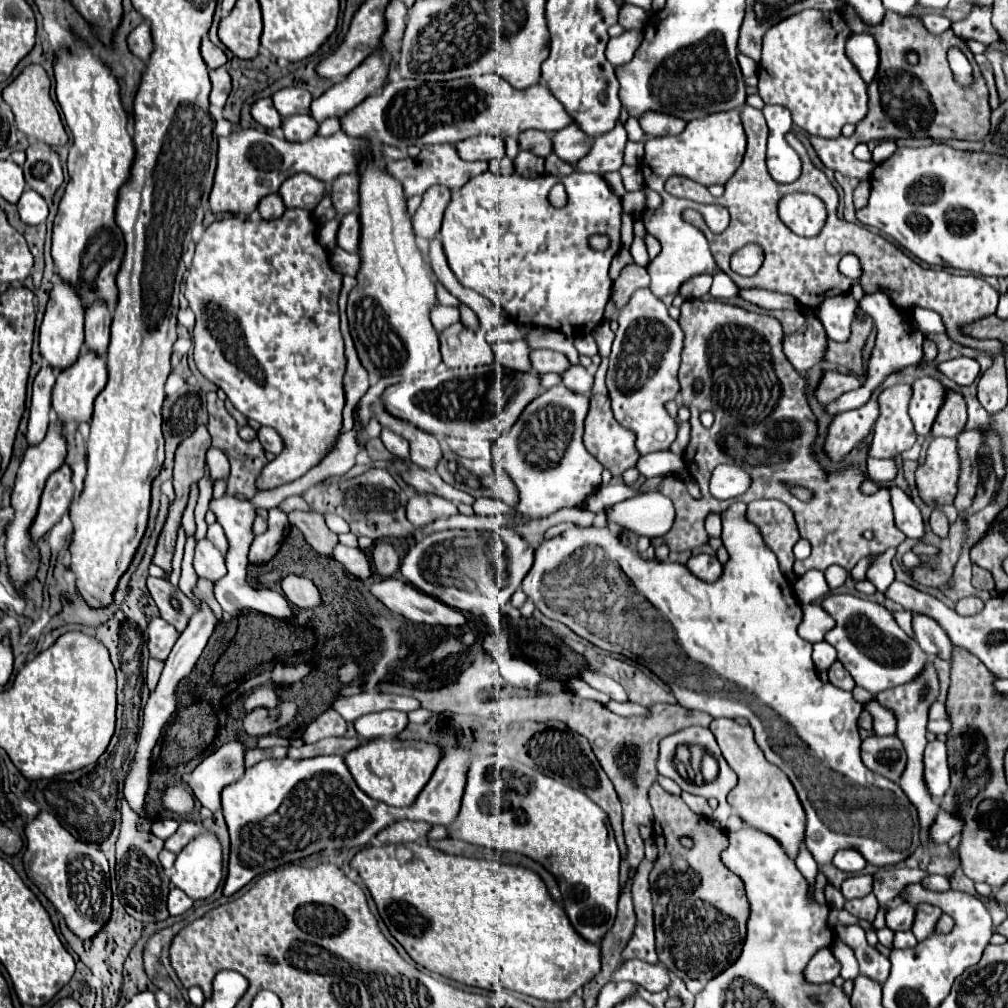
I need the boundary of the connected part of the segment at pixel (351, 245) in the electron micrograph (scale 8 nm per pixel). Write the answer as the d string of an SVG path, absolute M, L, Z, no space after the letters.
M348 213L340 221L338 229L338 245L346 251L358 251L360 247L360 215Z

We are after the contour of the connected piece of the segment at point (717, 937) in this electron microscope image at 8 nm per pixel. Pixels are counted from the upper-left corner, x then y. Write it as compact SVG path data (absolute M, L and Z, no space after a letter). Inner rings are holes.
M658 783L650 787L650 805L654 809L654 841L658 845L658 859L650 873L654 917L656 917L656 951L658 951L660 963L664 963L678 977L700 979L702 983L706 983L738 959L746 939L746 921L750 917L750 903L748 903L742 879L730 873L726 865L722 865L720 853L728 845L728 837L724 829L710 825L706 817L690 811L690 807L682 801L680 795L666 793ZM682 835L688 835L694 839L692 849L686 849L680 845Z

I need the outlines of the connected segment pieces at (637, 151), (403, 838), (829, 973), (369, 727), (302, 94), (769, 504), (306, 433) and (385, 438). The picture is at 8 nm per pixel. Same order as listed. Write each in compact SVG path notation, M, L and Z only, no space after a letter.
M628 141L626 143L626 153L624 153L624 163L626 165L636 165L644 155L644 141Z
M402 819L402 821L394 821L394 825L388 825L386 829L382 829L376 839L380 843L412 843L412 841L422 841L428 833L430 825L422 823L422 821L410 821L410 819Z
M826 947L826 949L820 949L810 959L804 975L806 975L806 981L810 983L828 983L840 975L840 963L832 955L832 951Z
M378 711L362 715L354 721L354 727L362 739L376 739L376 737L396 737L406 729L408 715L404 711Z
M286 87L272 95L274 105L282 117L290 117L296 113L310 113L312 93L300 87Z
M776 499L752 501L748 505L748 519L760 527L766 545L778 557L782 573L790 575L794 565L792 547L800 539L792 509Z
M286 209L280 219L272 219L272 221L258 219L256 215L250 215L250 217L230 215L230 217L218 219L206 227L202 239L196 243L190 277L186 281L184 297L188 299L188 305L196 315L196 323L192 329L192 343L194 343L194 363L198 367L198 371L208 381L218 385L244 417L258 421L260 425L268 425L268 427L276 429L284 441L284 453L280 453L274 461L270 461L264 467L264 471L258 479L258 489L272 489L272 487L278 487L278 485L284 485L284 483L290 483L290 481L302 477L308 469L318 465L328 453L332 453L336 449L336 441L342 433L342 411L344 411L344 403L346 403L344 385L342 385L342 377L346 371L346 355L344 355L344 341L342 341L340 319L338 319L338 295L342 289L342 275L332 269L332 265L328 261L328 251L318 243L316 235L314 235L316 227L318 227L318 221L314 219L312 211L308 211L308 209Z
M382 429L380 439L382 439L384 447L386 447L392 455L396 455L396 457L408 457L408 441L406 441L406 439L398 437L398 435L392 433L390 429Z

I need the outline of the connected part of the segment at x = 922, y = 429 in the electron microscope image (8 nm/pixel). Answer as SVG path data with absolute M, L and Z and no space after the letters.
M918 377L912 383L912 391L910 419L914 423L914 431L916 435L928 435L938 409L942 409L942 401L946 399L946 387L934 377Z

